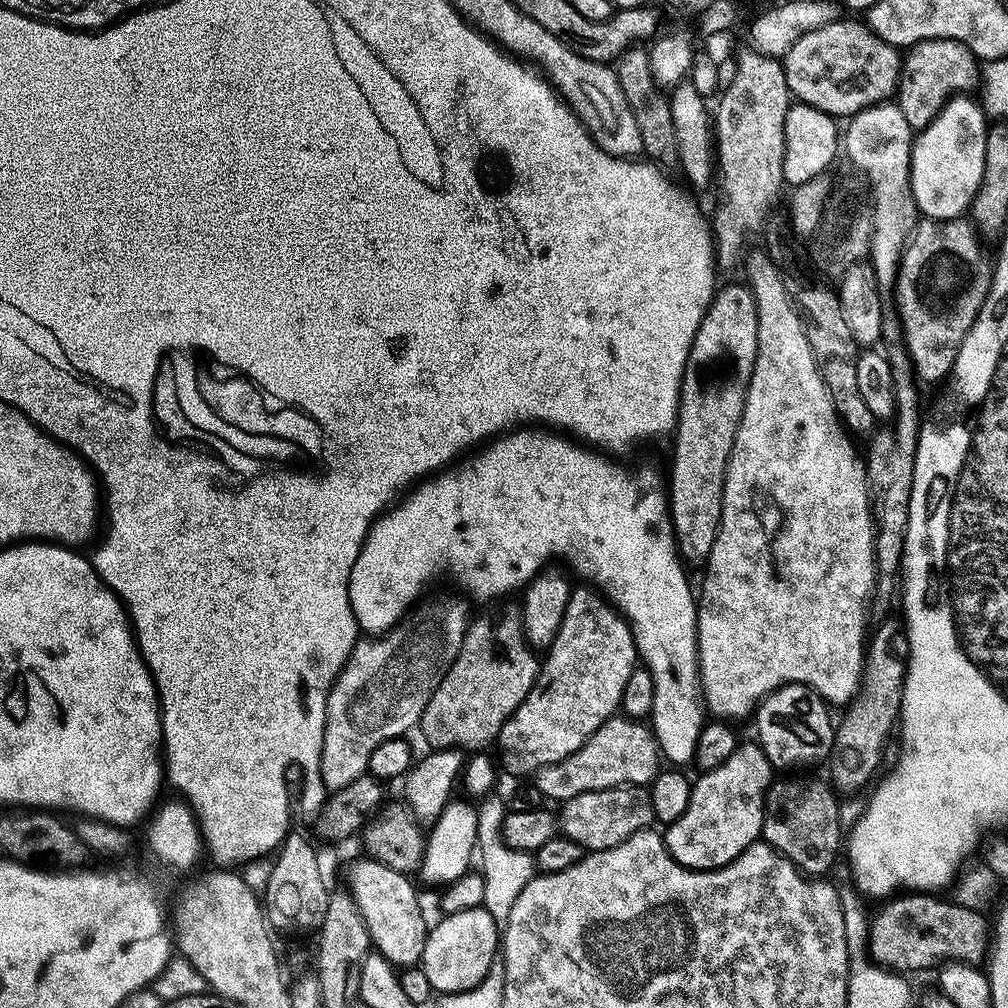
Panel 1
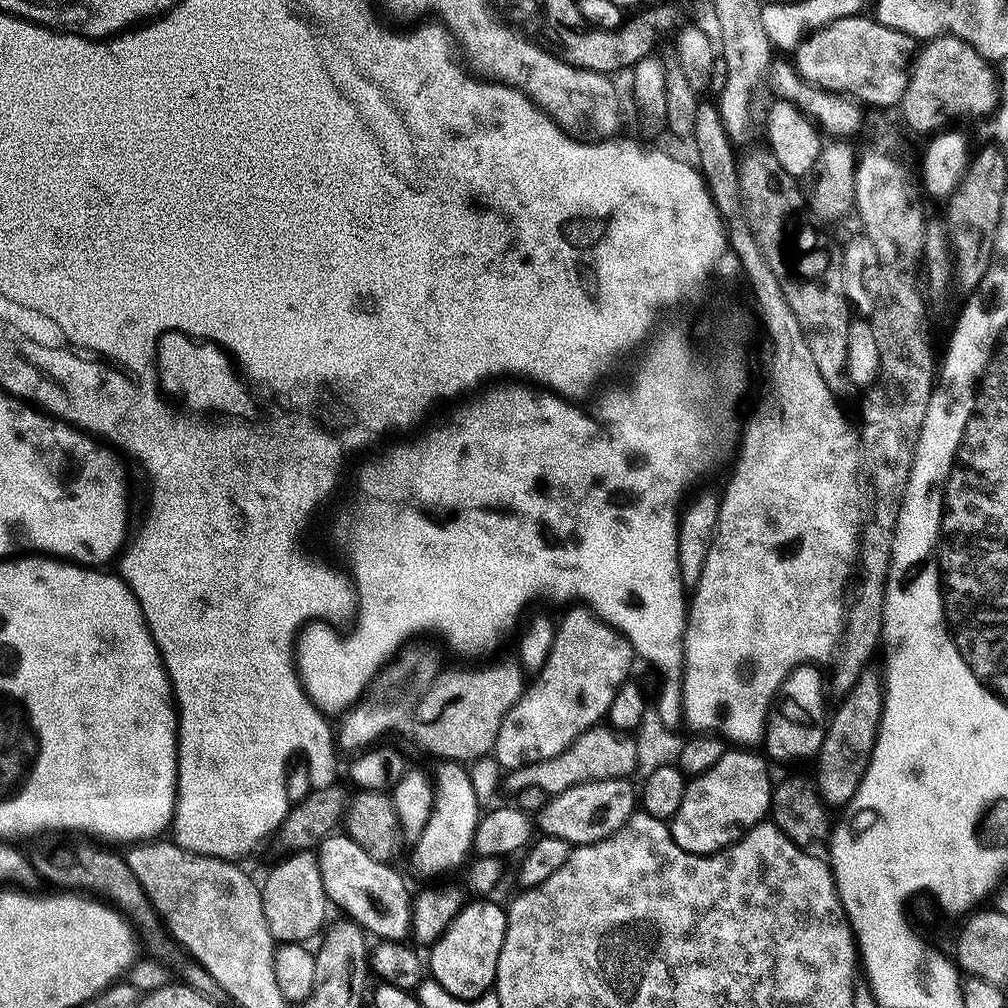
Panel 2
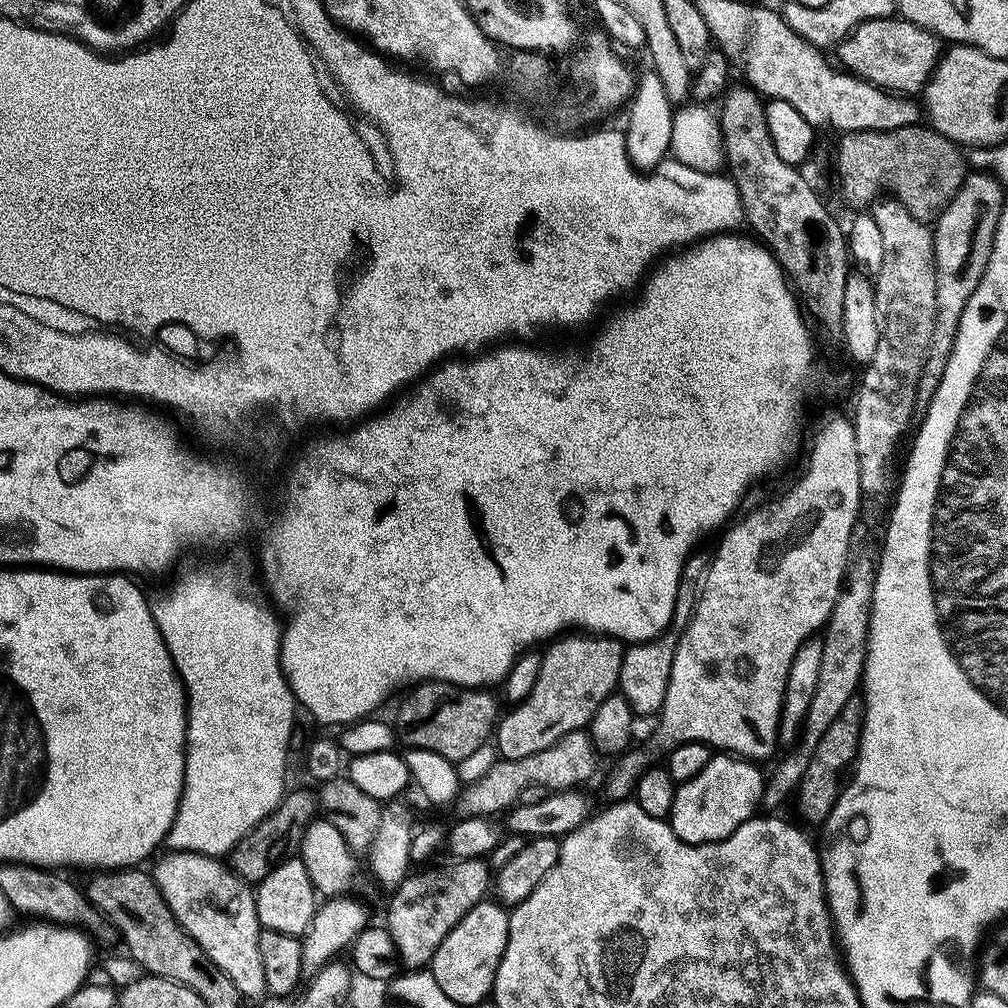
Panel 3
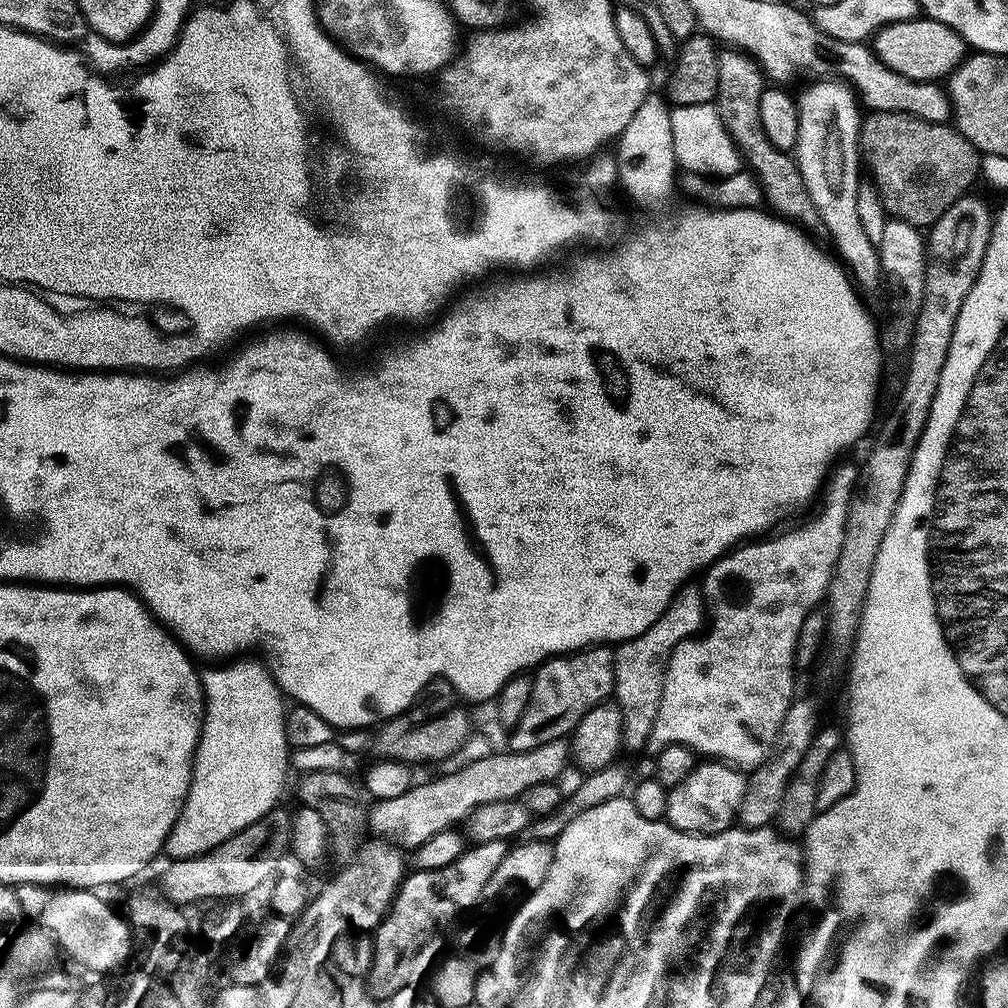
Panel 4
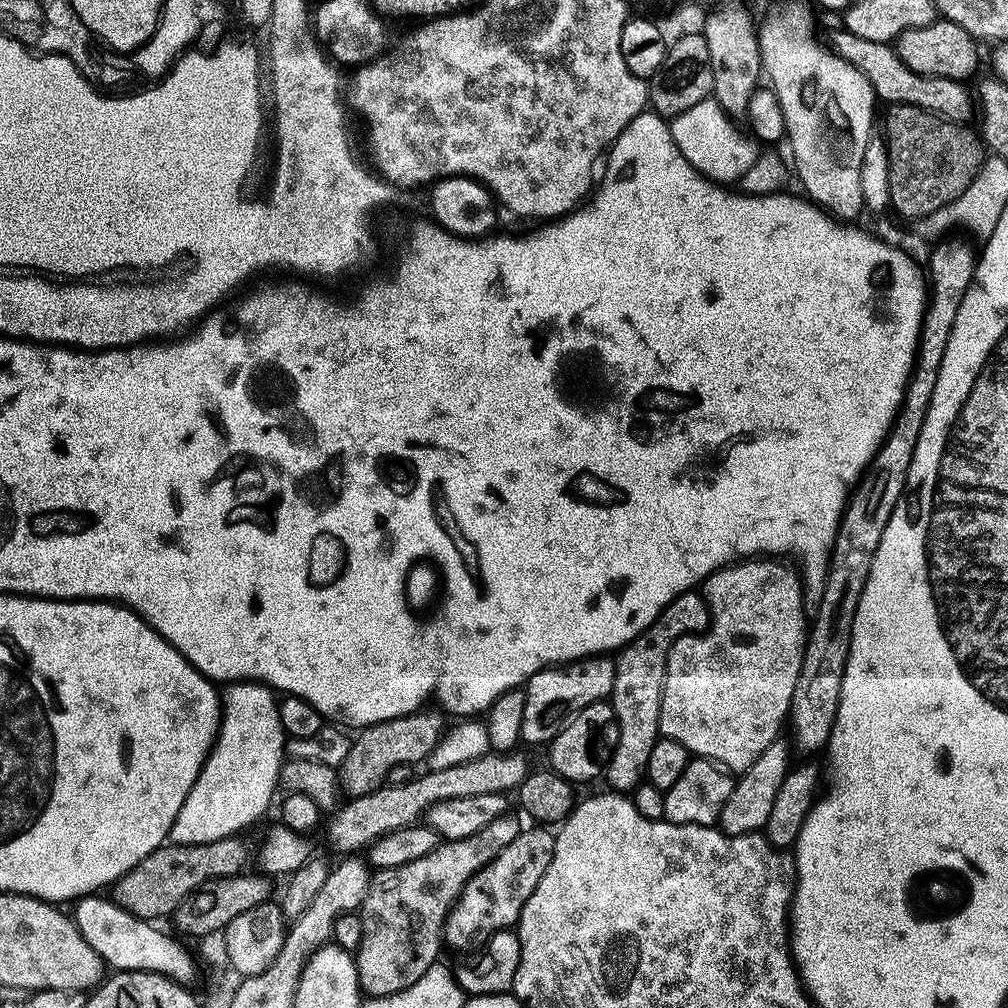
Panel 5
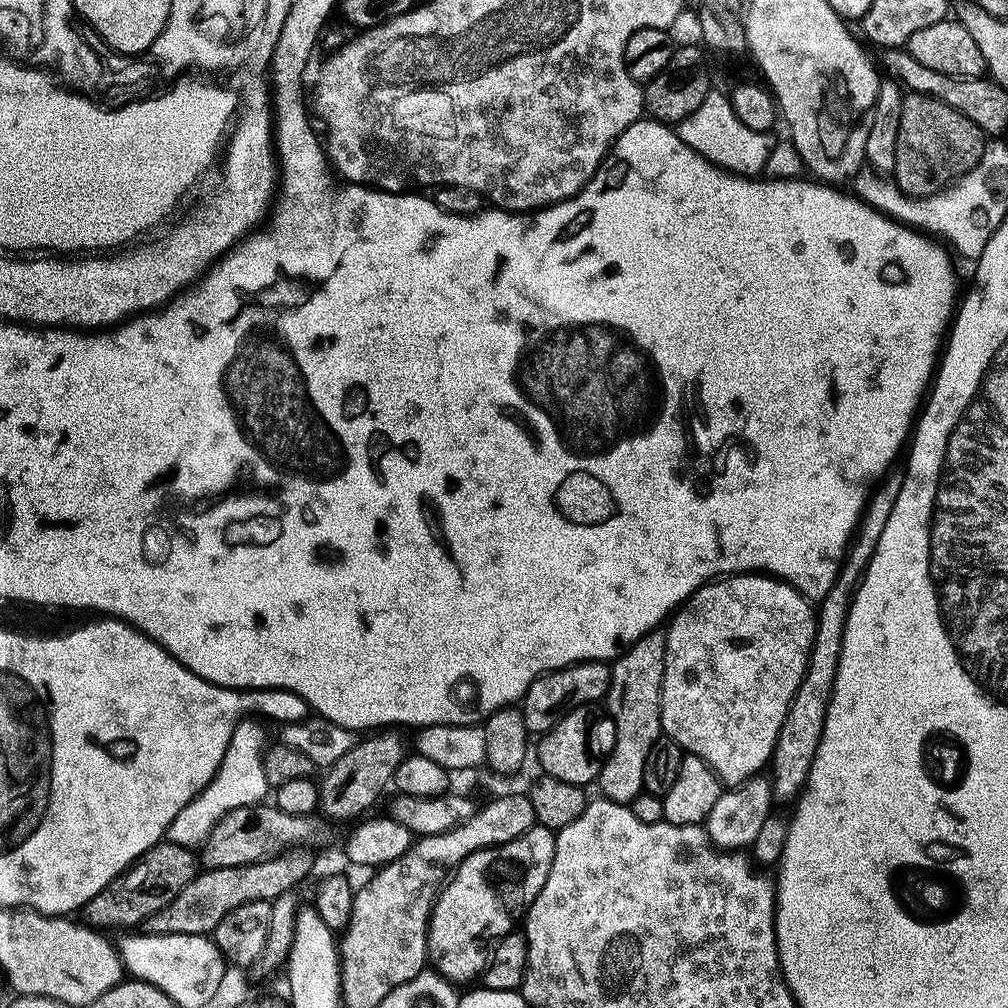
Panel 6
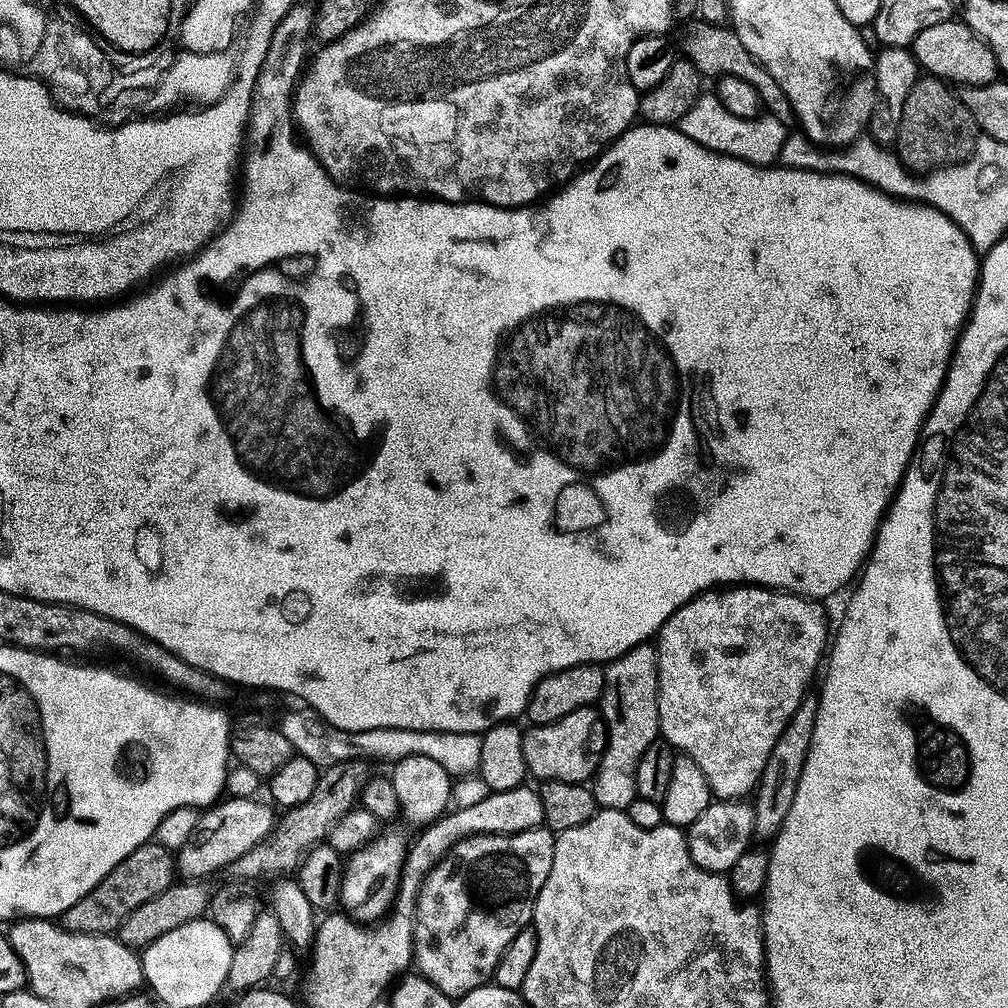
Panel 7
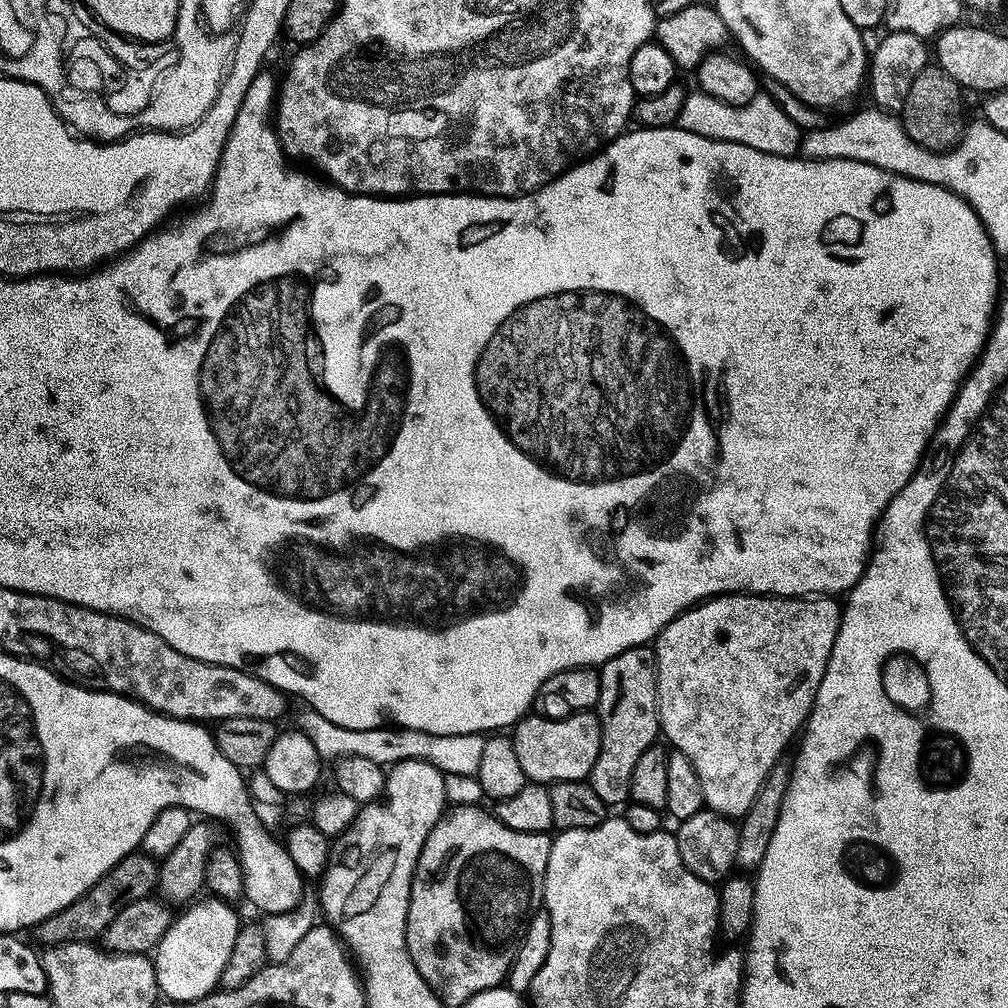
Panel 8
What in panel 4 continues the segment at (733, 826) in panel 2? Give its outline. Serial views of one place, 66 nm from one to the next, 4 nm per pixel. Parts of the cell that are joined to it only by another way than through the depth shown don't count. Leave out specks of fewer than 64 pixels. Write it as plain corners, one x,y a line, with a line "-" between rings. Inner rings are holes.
727,762
697,763
694,774
690,774
690,778
682,782
682,786
669,791
667,823
679,832
699,836
713,836
725,832
737,823
747,789
748,776
741,769

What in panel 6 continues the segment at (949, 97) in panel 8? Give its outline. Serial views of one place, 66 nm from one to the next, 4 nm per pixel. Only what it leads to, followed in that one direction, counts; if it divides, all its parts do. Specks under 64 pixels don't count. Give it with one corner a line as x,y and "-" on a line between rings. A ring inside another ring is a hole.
909,93
903,102
901,132
898,136
894,180
911,199
928,199
945,191
953,182
959,181
980,165
988,149
988,136
982,129
959,114
953,107
928,95

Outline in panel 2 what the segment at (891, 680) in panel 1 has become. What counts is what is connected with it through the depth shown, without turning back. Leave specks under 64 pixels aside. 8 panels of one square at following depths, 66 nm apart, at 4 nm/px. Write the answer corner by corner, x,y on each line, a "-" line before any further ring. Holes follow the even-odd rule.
874,668
864,672
854,690
845,695
838,712
831,717
826,728
823,746
816,757
818,778
816,785
824,803
831,809
840,810
853,800
858,786
872,760
880,728
881,714
884,712
883,677

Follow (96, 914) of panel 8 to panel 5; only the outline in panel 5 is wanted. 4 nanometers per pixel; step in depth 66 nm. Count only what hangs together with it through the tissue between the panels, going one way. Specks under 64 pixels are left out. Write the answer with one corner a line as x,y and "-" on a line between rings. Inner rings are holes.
243,835
231,836
213,844
202,846
182,846
172,844
159,848
150,854
137,868
129,872
114,885
114,902
131,916
140,920
160,922
163,916
175,917
185,903
191,900
193,894
202,886
215,880
225,880
249,871
248,863
253,863
254,848
244,841

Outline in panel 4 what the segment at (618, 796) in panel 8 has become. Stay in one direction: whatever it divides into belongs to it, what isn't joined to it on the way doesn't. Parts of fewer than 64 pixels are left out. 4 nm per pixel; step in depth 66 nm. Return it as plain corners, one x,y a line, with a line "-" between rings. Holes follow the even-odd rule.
689,582
681,586
670,606
642,634
615,649
616,654
616,690
614,703
620,707
624,723
624,748
627,751
640,752
652,743
654,722
658,722
658,710
662,706
662,694
666,686
666,674
672,661
674,650
684,640
699,637
705,631
710,620
710,609
704,598
703,587
699,583

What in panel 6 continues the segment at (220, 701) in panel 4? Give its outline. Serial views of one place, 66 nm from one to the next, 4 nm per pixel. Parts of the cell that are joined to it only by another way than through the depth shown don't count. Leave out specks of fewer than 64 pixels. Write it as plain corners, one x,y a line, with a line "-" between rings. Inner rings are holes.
241,723
236,729
226,758
208,789
194,802
190,802
190,806
186,806
170,826
167,839
171,843
183,848
199,849
207,845
209,834
231,813
243,808
254,808
267,801
264,799
270,793
270,785
266,776
266,749
270,741
262,729
248,723

